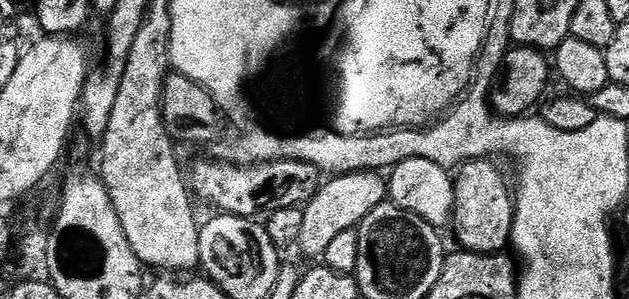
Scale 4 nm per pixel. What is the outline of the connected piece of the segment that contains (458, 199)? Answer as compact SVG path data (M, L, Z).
M490 156L464 161L454 174L455 212L453 226L458 248L469 253L503 253L510 246L515 222L515 198L507 173Z

